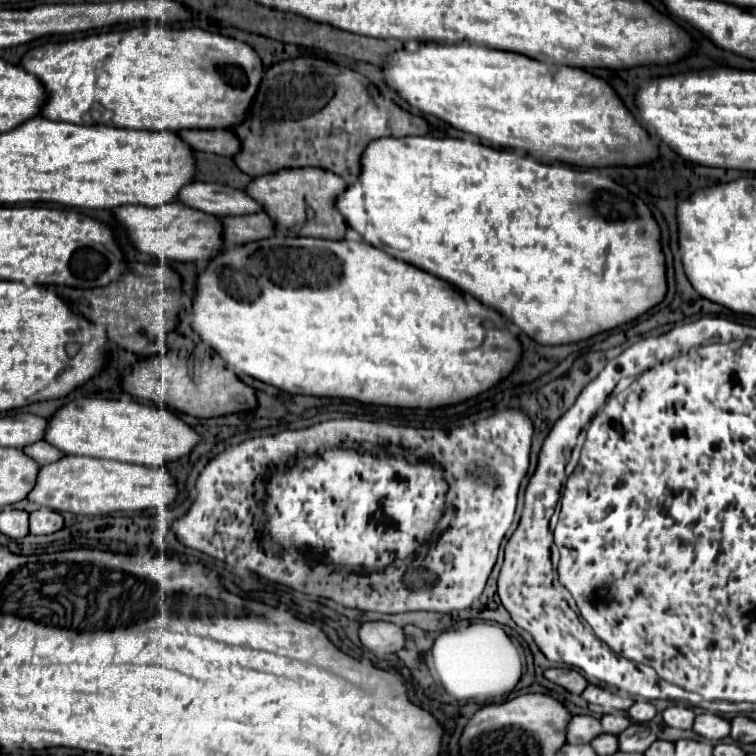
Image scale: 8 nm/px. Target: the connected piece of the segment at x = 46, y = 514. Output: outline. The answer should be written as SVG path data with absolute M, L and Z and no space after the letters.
M39 508L29 514L29 534L53 534L61 530L63 516L49 508Z

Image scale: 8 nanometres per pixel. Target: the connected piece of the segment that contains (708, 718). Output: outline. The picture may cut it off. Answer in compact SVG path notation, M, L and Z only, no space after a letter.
M705 712L705 714L695 716L693 732L697 732L705 740L717 742L717 740L723 740L725 736L729 736L729 720Z

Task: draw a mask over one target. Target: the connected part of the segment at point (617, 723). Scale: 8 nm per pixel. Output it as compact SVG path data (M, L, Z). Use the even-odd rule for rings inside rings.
M617 714L617 716L601 716L599 722L601 722L603 732L607 732L607 734L619 734L629 726L627 716L621 716L621 714Z

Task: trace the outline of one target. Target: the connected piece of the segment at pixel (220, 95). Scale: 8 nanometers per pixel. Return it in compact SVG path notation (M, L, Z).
M159 22L119 32L89 34L65 42L47 42L25 52L21 68L39 78L45 88L41 116L75 124L105 124L131 130L183 130L229 128L243 120L263 78L263 64L255 50L235 38L201 28L171 28Z

